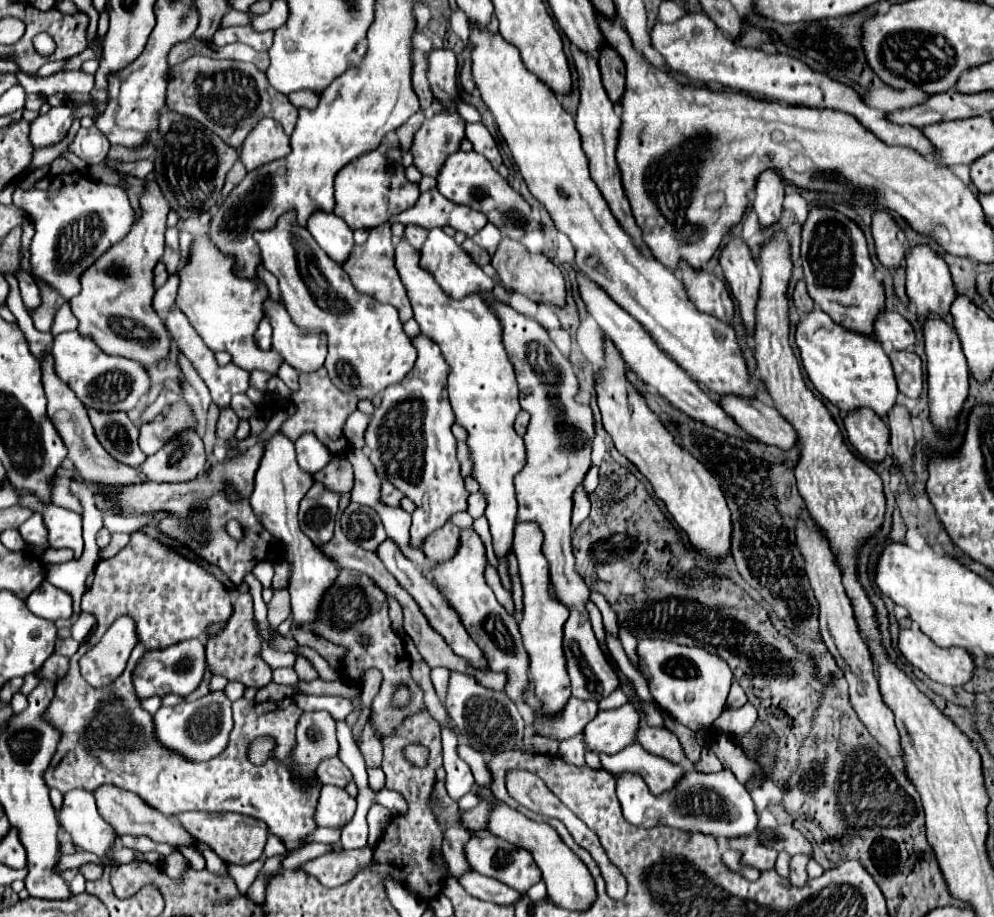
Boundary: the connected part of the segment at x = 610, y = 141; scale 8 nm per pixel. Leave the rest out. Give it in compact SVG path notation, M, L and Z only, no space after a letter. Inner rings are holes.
M574 49L572 55L574 55L574 63L576 63L576 71L578 71L578 87L580 87L580 107L578 107L578 115L576 115L576 129L582 137L582 147L584 147L584 153L588 157L590 175L592 175L596 187L600 189L602 197L606 199L614 217L634 237L634 243L646 253L646 245L642 243L640 229L638 229L638 225L632 217L630 203L626 201L626 193L624 193L624 187L622 187L622 181L620 181L620 171L618 171L618 165L616 165L616 159L614 159L614 151L616 151L616 145L618 145L620 117L618 117L614 103L606 95L606 89L600 81L598 59L590 57L590 53L582 53L580 49Z

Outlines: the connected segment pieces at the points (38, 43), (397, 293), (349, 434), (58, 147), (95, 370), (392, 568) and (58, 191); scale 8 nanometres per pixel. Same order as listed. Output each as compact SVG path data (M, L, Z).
M47 32L38 33L33 38L33 45L35 49L43 55L52 54L56 47L52 37Z
M388 221L378 225L378 229L370 229L368 241L364 245L354 245L354 249L350 251L350 257L346 259L342 269L346 269L352 285L360 293L366 293L380 303L390 303L392 307L396 307L396 311L400 313L400 321L404 323L412 317L412 307L410 307L410 301L406 297L406 287L400 281L400 275L394 267L394 247L390 243L390 237L392 237L392 233L390 233Z
M354 411L344 423L344 437L350 441L350 447L362 449L364 447L364 429L368 425L368 417L360 411Z
M76 119L74 120L74 123L72 123L68 135L66 135L60 143L54 143L54 145L48 145L48 147L40 147L40 149L36 149L36 151L34 151L34 159L32 159L30 169L34 171L34 169L38 169L38 167L42 167L42 165L48 165L48 163L52 163L60 153L64 153L64 151L68 149L68 145L72 145L72 141L74 141L74 137L76 137L76 133L78 133L80 127L80 120Z
M78 331L60 333L54 337L52 355L56 361L56 373L72 387L76 397L86 405L100 411L130 411L144 393L150 389L150 375L138 361L112 357L102 353L90 337L82 337Z
M392 539L382 541L382 545L378 545L376 553L378 553L378 557L382 559L382 563L386 565L386 569L396 577L396 581L414 597L414 601L420 605L420 609L422 609L422 613L426 615L426 619L430 621L430 625L446 639L446 643L452 647L452 651L454 651L456 655L464 657L472 667L486 669L486 667L488 667L488 665L486 665L486 659L482 657L480 647L478 647L478 645L472 641L472 637L466 633L466 627L462 625L462 621L458 621L458 613L454 613L454 609L450 609L450 605L446 605L446 597L442 597L442 593L438 593L438 587L436 587L430 579L426 579L426 577L420 573L418 565L412 563L410 559L406 559L404 553L400 551L400 547L398 547Z
M81 172L54 177L46 191L22 191L18 187L14 191L14 205L28 213L36 229L30 245L34 273L56 287L66 299L78 295L78 275L118 243L134 221L134 209L122 185L98 183Z

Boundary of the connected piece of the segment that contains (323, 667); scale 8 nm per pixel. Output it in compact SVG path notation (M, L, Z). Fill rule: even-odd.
M298 646L298 651L304 655L315 667L320 678L325 681L335 681L340 677L340 672L338 669L332 668L327 661L319 655L319 653L308 647L308 646Z

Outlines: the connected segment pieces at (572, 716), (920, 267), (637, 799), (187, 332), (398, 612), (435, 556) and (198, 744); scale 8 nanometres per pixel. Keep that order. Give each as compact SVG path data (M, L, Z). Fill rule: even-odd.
M572 697L560 719L554 717L552 721L550 719L540 721L540 711L534 711L532 729L534 733L540 731L542 735L550 735L550 737L556 737L558 741L564 741L580 733L596 717L596 713L598 713L596 701L582 701L582 699Z
M916 245L906 253L906 293L910 301L918 307L920 317L924 317L930 311L940 315L948 313L956 289L946 261L930 245Z
M722 769L718 773L700 773L686 771L686 781L678 785L678 789L670 789L670 793L662 793L662 797L654 797L640 775L624 773L616 777L616 793L622 805L624 819L636 827L656 827L668 825L682 831L694 833L710 833L712 837L746 837L752 835L758 827L758 815L754 809L754 801L748 789L734 777L730 769Z
M170 309L168 315L166 315L166 321L164 321L170 337L176 341L176 345L180 347L180 351L192 361L194 369L198 371L198 375L204 379L204 383L208 385L210 393L212 393L212 401L218 405L218 407L228 407L230 405L230 399L232 395L236 393L246 393L248 387L250 387L250 373L236 367L236 365L224 365L220 367L214 359L214 353L206 347L206 343L202 341L202 337L198 337L198 333L194 333L194 327L190 325L190 321L186 321L186 315L180 311L180 309Z
M386 595L386 603L390 605L390 619L392 619L392 625L396 627L396 631L398 631L400 635L404 635L404 629L402 629L402 607L400 607L390 595Z
M446 523L442 529L434 531L428 537L428 541L424 541L422 551L432 563L450 561L450 557L458 553L458 537L460 537L460 529L452 523Z
M210 691L208 695L192 703L160 707L154 715L154 725L160 743L164 743L166 747L182 753L186 759L192 761L208 761L212 757L218 757L218 753L222 753L230 741L230 733L234 729L232 701L226 697L224 691Z

